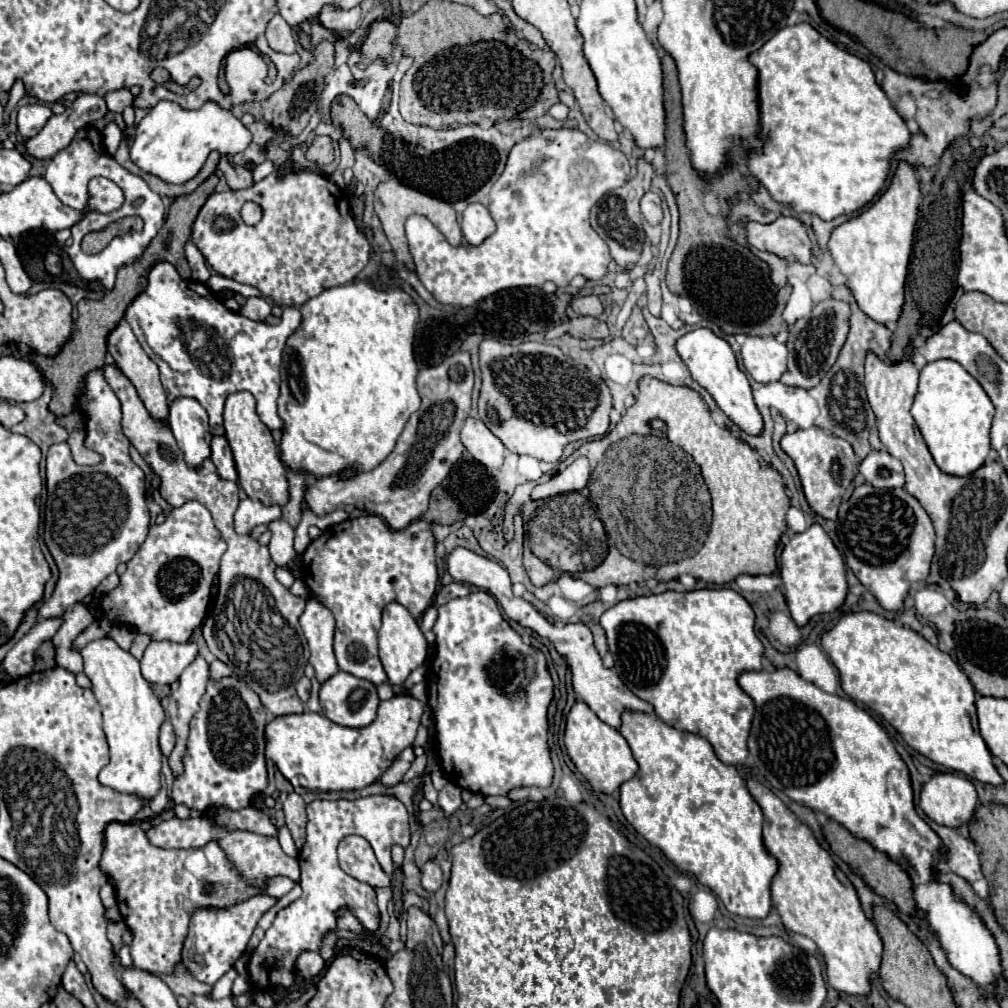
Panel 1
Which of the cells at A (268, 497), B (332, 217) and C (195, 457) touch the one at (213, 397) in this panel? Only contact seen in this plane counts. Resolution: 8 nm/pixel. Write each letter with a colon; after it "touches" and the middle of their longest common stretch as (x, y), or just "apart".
A: touches (256, 409)
B: touches (290, 306)
C: touches (201, 405)

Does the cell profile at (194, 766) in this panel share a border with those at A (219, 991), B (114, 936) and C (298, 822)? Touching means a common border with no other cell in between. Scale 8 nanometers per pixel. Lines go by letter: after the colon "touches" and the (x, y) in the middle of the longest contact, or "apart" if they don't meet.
A: apart
B: apart
C: apart

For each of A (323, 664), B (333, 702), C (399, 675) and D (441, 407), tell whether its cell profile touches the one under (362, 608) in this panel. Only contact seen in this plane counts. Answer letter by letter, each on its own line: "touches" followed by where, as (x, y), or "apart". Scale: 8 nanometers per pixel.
A: touches (334, 627)
B: touches (358, 677)
C: touches (380, 627)
D: touches (387, 524)

